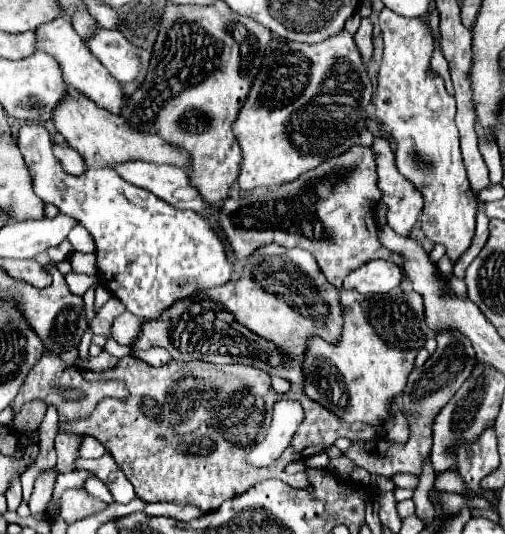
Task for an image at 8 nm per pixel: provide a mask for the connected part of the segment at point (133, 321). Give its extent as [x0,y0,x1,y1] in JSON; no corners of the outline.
[111,311,143,345]

